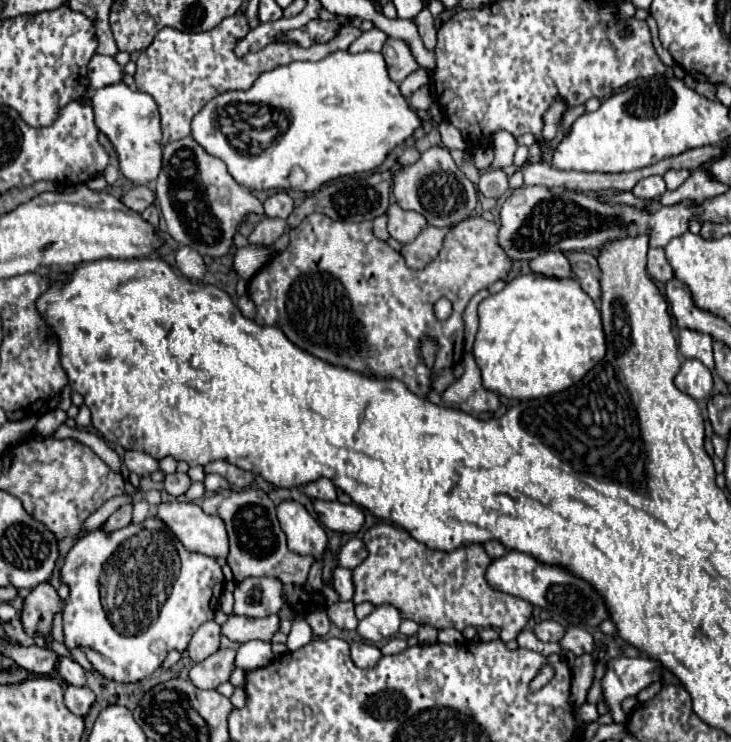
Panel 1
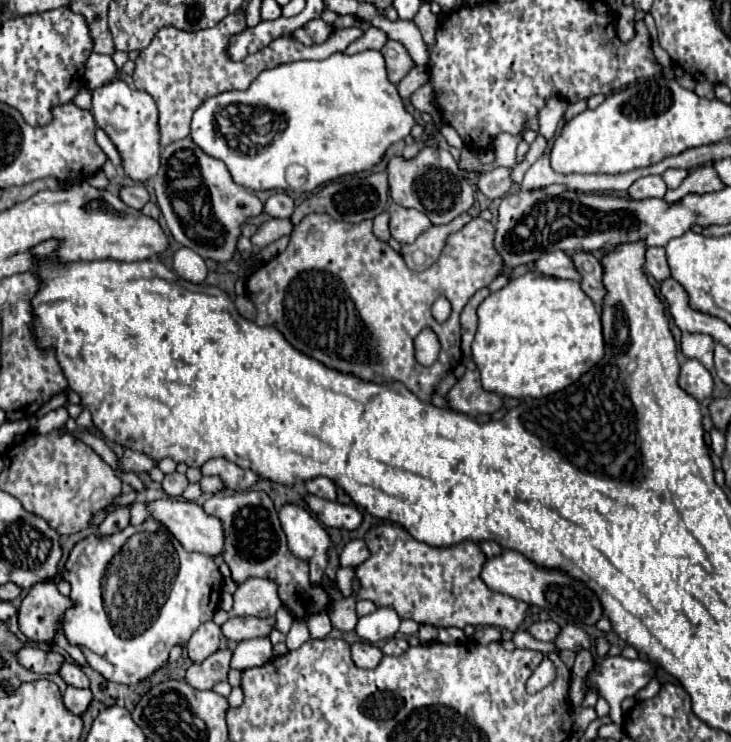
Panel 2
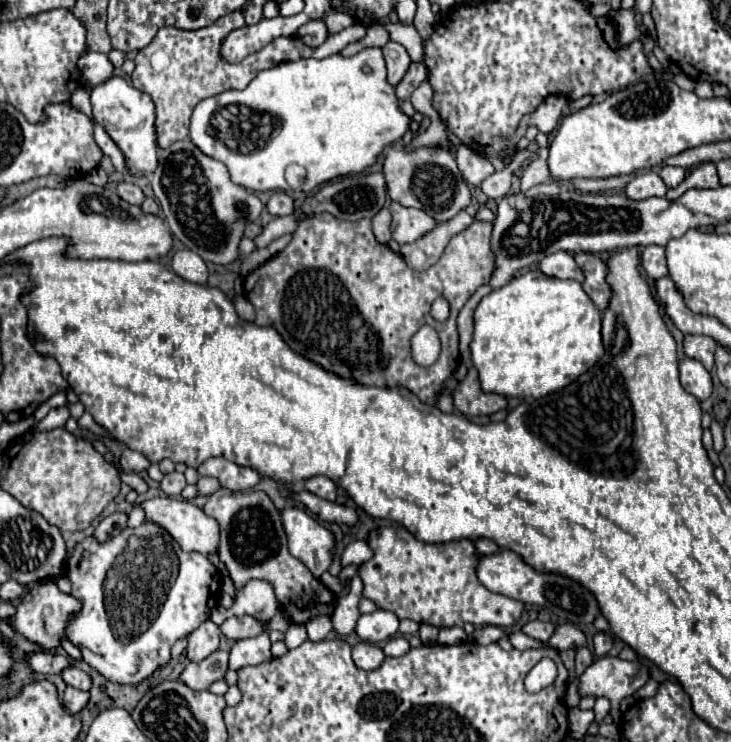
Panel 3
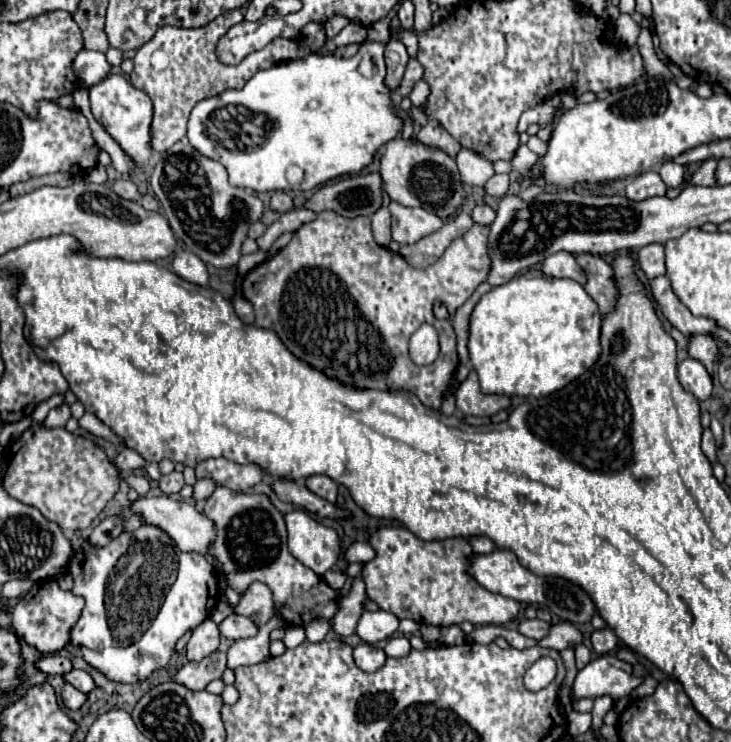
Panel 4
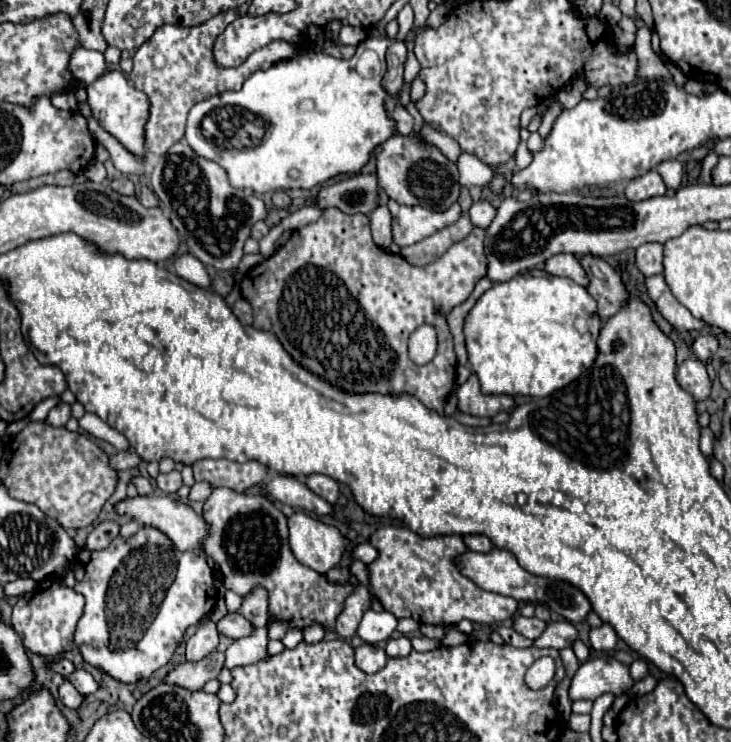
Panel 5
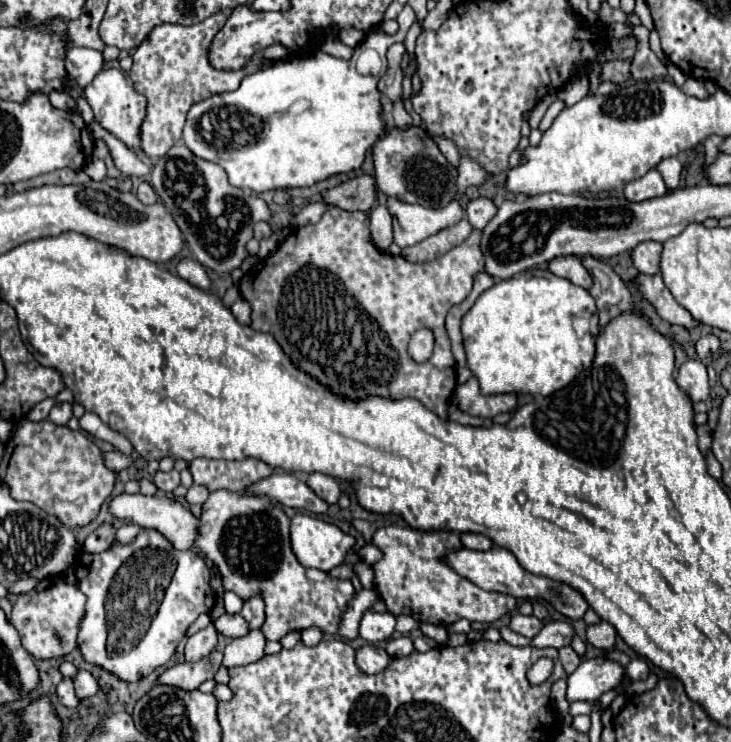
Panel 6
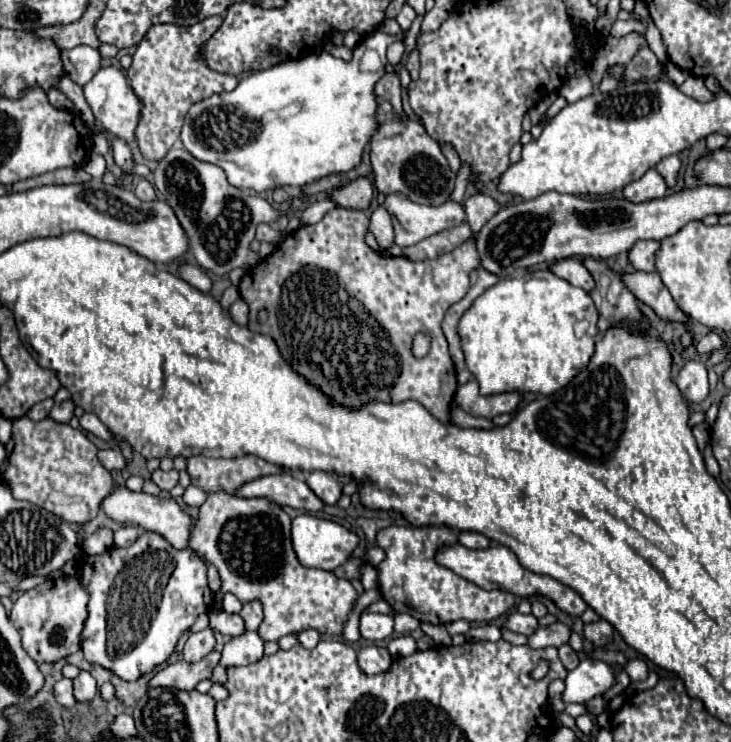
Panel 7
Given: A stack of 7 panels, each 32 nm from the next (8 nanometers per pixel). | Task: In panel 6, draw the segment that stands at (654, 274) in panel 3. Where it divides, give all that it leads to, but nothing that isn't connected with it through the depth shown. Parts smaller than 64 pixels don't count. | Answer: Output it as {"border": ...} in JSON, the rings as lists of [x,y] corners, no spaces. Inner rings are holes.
{"border":[[[642,242],[634,248],[632,260],[638,272],[642,274],[658,274],[660,272],[660,252],[662,244],[660,242]]]}

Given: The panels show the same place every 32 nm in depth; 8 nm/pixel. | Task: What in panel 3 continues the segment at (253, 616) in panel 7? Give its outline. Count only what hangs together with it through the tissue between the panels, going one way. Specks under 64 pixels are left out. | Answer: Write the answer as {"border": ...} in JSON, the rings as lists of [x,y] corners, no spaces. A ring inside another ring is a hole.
{"border":[[[250,580],[244,588],[236,590],[236,598],[234,598],[234,606],[230,608],[230,614],[234,616],[250,614],[260,622],[268,622],[278,608],[280,602],[272,592],[272,584],[268,584],[266,580]]]}

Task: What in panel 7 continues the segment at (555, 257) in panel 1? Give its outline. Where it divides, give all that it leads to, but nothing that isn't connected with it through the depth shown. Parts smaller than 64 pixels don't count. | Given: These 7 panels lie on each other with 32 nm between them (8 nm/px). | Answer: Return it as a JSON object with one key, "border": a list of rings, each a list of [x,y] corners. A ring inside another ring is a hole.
{"border":[[[562,258],[562,260],[556,260],[550,266],[550,270],[556,276],[568,280],[572,286],[578,286],[578,288],[582,288],[586,292],[590,292],[594,288],[594,278],[590,276],[588,270],[584,270],[584,264],[578,258]]]}

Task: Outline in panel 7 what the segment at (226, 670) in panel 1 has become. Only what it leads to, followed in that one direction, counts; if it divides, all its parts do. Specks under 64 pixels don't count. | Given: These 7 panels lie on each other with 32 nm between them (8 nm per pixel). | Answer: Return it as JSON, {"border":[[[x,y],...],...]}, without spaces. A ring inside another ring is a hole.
{"border":[[[212,650],[204,660],[190,664],[190,662],[176,662],[160,670],[152,680],[150,688],[154,686],[168,686],[168,688],[178,688],[178,690],[194,690],[200,680],[206,680],[212,676],[212,670],[220,664],[220,652]]]}

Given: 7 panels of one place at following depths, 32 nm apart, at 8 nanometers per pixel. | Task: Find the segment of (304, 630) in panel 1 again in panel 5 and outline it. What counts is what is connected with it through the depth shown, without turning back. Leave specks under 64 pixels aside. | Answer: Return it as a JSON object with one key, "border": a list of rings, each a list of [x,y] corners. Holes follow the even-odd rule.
{"border":[[[292,628],[288,630],[284,638],[282,638],[282,644],[284,644],[286,648],[294,648],[294,646],[298,646],[302,640],[304,640],[303,630]]]}

